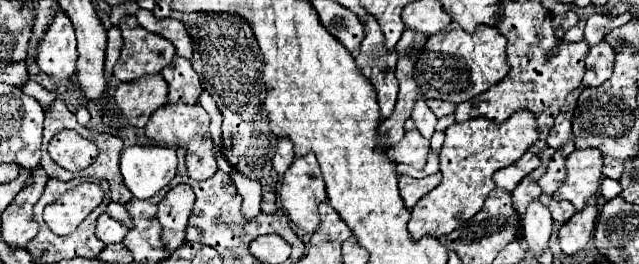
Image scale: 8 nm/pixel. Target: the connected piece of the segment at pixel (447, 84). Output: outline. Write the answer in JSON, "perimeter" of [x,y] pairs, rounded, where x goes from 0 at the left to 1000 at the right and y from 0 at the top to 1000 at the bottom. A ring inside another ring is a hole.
{"perimeter":[[[703,87],[696,125],[674,133],[649,246],[649,307],[662,375],[690,375],[703,390],[725,390],[762,345],[797,277],[790,201],[793,148],[765,95],[750,95],[743,125],[728,125],[715,87]]]}

